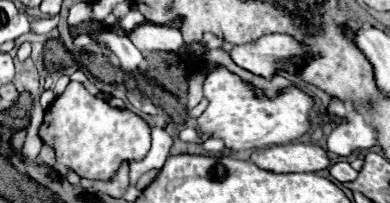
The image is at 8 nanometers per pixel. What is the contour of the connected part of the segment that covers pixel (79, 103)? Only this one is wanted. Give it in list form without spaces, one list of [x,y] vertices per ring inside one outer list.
[[[70,81],[68,87],[64,89],[64,93],[58,95],[50,103],[50,107],[44,111],[44,121],[38,129],[38,137],[42,139],[42,143],[46,147],[54,149],[58,163],[66,165],[66,169],[74,171],[78,177],[96,179],[96,181],[108,181],[108,179],[116,177],[116,173],[124,161],[128,161],[128,163],[142,161],[144,153],[148,153],[148,145],[152,139],[150,125],[146,119],[142,119],[140,115],[136,115],[130,109],[110,107],[102,97],[88,93],[84,83],[80,83],[80,81]]]

